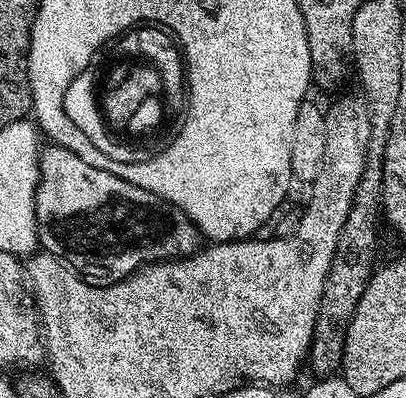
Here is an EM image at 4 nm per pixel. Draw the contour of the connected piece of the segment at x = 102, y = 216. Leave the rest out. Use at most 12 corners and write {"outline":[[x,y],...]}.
{"outline":[[63,146],[39,155],[46,253],[88,279],[190,258],[189,216]]}

